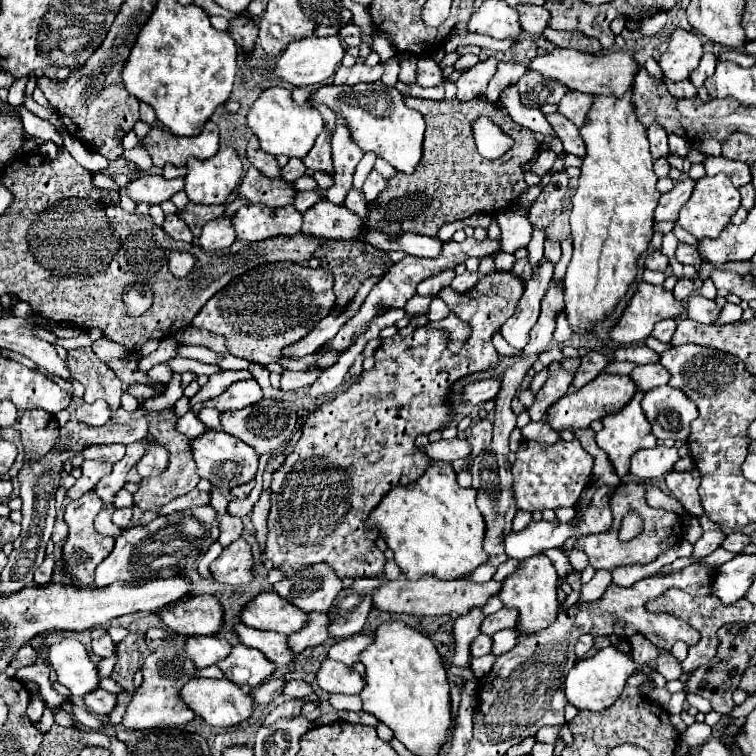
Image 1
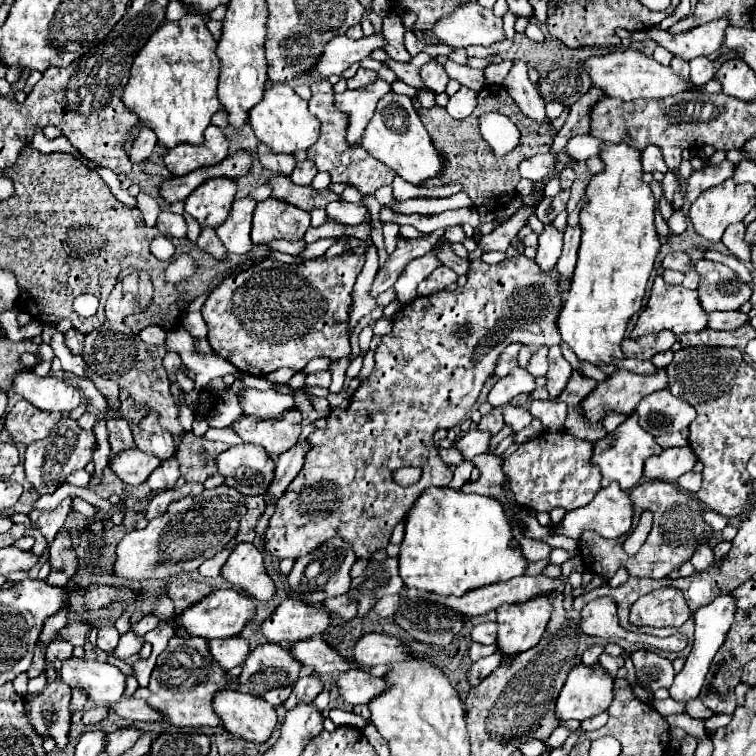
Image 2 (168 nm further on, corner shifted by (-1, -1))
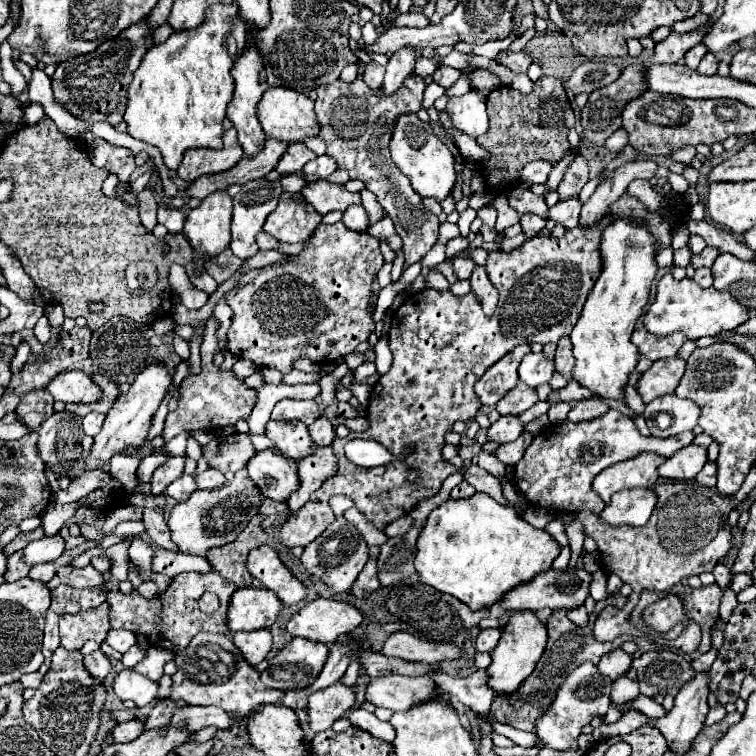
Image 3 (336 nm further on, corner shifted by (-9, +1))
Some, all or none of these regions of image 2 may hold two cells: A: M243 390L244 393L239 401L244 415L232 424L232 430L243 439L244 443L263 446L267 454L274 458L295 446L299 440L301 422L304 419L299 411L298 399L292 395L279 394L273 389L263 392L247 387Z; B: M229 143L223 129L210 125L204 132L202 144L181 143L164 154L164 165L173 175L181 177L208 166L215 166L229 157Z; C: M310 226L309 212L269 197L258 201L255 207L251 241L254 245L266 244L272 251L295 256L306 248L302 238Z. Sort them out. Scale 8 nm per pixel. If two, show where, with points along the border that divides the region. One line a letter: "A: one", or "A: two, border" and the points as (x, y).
A: two, border (298, 410), (288, 410), (270, 419), (251, 414), (244, 415)
B: one
C: two, border (301, 240), (285, 240), (280, 238), (265, 243)

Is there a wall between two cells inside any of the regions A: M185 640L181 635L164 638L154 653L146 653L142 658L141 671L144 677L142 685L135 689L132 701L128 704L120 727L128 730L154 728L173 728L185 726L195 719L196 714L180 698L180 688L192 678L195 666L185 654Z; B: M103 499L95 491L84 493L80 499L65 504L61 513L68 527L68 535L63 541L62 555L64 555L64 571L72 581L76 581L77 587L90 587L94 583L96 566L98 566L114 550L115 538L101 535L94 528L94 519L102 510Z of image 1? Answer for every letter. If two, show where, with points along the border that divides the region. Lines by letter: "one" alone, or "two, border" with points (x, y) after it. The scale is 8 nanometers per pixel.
A: one
B: one

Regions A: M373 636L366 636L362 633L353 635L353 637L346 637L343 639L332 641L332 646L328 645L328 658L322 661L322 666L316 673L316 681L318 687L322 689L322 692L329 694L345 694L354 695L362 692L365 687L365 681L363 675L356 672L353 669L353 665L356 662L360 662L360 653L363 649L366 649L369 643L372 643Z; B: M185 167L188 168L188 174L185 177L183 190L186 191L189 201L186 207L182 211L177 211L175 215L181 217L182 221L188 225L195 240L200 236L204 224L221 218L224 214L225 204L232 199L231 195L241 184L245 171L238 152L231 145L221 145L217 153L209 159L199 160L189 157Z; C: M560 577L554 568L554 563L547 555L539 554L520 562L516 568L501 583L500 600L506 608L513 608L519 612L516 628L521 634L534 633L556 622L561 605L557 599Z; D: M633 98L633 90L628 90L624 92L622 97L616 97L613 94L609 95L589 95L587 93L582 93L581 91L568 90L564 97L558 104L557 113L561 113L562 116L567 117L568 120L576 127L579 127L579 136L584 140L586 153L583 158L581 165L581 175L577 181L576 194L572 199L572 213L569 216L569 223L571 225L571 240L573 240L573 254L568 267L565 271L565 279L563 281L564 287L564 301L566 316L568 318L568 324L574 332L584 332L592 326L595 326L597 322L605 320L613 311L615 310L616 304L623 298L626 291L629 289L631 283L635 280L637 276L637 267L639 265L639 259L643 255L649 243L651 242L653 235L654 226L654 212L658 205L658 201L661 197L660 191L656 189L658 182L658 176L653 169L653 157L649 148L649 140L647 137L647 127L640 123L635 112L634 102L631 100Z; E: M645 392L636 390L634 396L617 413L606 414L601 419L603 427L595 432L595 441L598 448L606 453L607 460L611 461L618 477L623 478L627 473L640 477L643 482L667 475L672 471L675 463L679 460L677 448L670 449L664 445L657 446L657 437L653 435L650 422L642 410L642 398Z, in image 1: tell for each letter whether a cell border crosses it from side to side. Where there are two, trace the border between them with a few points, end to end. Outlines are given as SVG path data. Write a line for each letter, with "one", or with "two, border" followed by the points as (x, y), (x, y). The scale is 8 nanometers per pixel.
A: two, border (328, 658), (340, 662), (352, 666)
B: two, border (189, 201), (202, 204), (224, 204)
C: one
D: two, border (593, 96), (589, 109), (586, 112), (584, 123), (579, 127)
E: two, border (656, 446), (640, 448), (629, 459), (629, 472)

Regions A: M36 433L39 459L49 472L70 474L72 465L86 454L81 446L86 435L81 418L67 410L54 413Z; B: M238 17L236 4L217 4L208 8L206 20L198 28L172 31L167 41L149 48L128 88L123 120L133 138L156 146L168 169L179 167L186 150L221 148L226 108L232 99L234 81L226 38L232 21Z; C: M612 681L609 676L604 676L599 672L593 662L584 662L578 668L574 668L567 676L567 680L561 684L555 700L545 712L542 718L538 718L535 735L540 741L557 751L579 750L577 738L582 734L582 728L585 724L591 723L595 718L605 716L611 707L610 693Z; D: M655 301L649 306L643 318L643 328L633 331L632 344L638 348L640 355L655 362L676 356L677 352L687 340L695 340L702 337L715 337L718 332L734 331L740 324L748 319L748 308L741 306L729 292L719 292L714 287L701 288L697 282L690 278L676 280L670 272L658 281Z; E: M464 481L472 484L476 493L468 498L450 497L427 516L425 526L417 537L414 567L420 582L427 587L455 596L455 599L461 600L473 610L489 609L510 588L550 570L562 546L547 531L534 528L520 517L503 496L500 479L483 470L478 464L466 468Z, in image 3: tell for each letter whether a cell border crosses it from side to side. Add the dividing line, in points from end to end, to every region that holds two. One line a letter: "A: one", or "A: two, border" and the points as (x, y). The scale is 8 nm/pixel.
A: one
B: one
C: one
D: two, border (644, 326), (648, 331), (657, 335), (667, 335), (678, 331), (688, 339)
E: two, border (476, 492), (483, 491), (501, 503), (508, 504)

